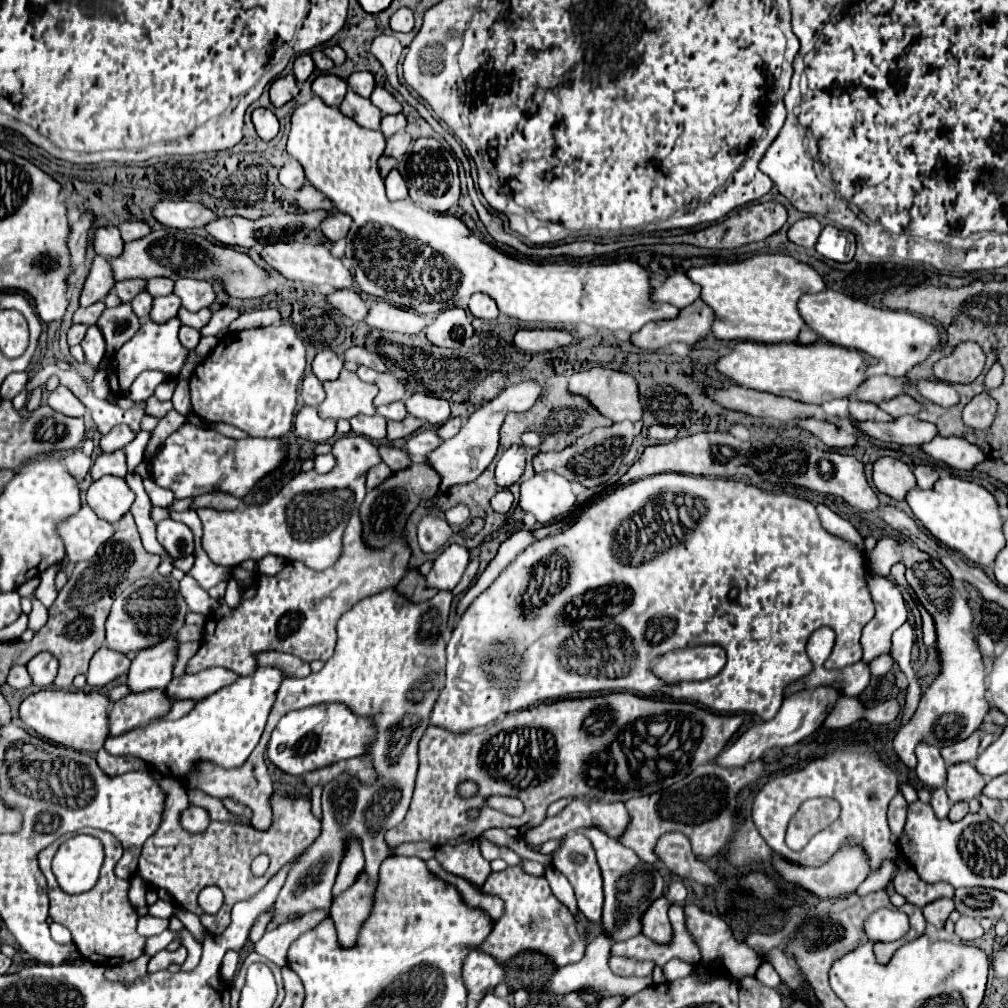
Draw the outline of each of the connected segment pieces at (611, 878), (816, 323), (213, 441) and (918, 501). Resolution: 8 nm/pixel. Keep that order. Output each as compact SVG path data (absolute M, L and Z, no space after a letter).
M598 828L584 830L584 834L594 844L598 864L602 868L602 878L604 878L606 898L604 898L604 912L602 912L602 930L614 940L614 944L618 940L628 940L630 936L636 936L642 932L640 928L642 912L646 912L646 908L650 908L650 904L658 900L658 896L662 896L662 890L664 890L662 876L652 864L646 864L644 860L640 860L634 850L608 838Z
M834 290L802 296L798 300L798 314L818 338L884 360L888 376L904 376L914 364L926 360L940 342L938 328L912 312L874 308Z
M184 424L166 438L164 446L152 460L152 478L158 486L172 490L176 498L192 498L210 490L244 498L256 486L256 482L280 468L286 458L288 448L280 438L248 436L244 440L234 440L218 434L212 428L192 428L192 424Z
M944 476L936 482L934 490L914 488L912 492L908 492L906 502L912 508L914 516L942 546L960 552L974 564L988 566L1006 546L1006 538L1002 532L1004 520L998 514L998 502L986 488L974 482Z

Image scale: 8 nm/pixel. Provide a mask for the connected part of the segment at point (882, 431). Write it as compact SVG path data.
M902 416L890 422L858 422L848 418L848 422L858 428L862 434L868 434L882 442L894 442L902 446L922 446L930 442L938 430L930 422L922 422L916 416Z

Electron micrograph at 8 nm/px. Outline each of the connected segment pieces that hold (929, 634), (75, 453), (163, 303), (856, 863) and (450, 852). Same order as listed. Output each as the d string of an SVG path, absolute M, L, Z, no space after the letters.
M915 593L914 597L912 598L916 603L922 617L922 642L924 642L924 646L926 646L926 648L930 648L930 646L934 644L934 640L936 640L936 632L934 632L934 622L932 622L932 616L920 604Z
M78 448L78 450L72 450L72 452L66 452L66 454L64 454L64 464L66 464L66 468L70 470L70 474L80 482L80 480L84 480L86 474L90 472L92 460L90 460L90 456L86 456L86 454Z
M174 294L170 296L162 296L162 298L154 298L154 304L152 304L152 312L150 312L150 320L156 322L156 324L162 324L166 320L170 320L170 298L178 298Z
M844 846L840 848L830 862L826 862L826 866L820 868L798 868L798 864L788 862L784 858L774 858L774 868L776 872L786 880L786 882L794 882L800 884L802 888L810 890L812 894L816 894L818 898L830 898L830 896L838 896L838 894L846 894L846 892L854 892L870 874L870 866L868 860L862 852L862 848L858 846Z
M476 840L456 846L440 846L434 858L446 872L472 882L476 888L490 876L490 862L482 858Z

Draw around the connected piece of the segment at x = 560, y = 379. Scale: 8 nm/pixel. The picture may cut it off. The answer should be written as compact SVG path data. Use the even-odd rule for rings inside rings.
M554 376L544 384L542 396L536 400L536 404L530 410L506 416L506 420L500 428L500 452L504 452L510 444L518 444L520 436L526 430L538 432L542 436L542 444L538 448L540 452L552 452L552 450L564 450L576 438L592 432L598 426L610 426L610 424L612 424L612 420L604 418L588 400L568 392L568 380L564 376ZM558 412L562 412L562 416L558 416Z

